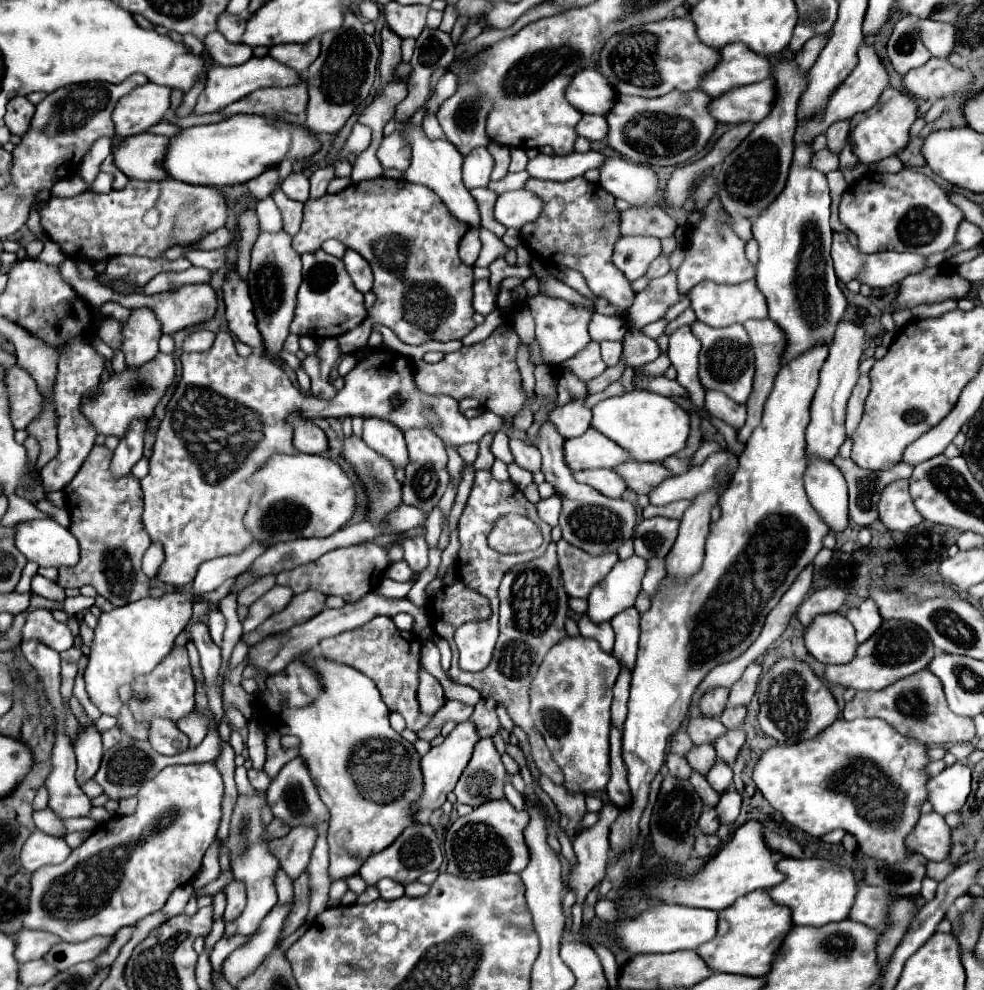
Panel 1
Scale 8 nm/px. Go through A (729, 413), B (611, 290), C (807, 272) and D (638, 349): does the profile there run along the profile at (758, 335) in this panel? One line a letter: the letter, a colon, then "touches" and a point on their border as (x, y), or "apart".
A: touches (746, 417)
B: apart
C: touches (783, 332)
D: apart

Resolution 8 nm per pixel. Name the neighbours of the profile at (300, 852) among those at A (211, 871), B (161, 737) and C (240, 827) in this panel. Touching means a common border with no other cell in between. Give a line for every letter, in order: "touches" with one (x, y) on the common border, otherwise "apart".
A: apart
B: apart
C: touches (274, 854)

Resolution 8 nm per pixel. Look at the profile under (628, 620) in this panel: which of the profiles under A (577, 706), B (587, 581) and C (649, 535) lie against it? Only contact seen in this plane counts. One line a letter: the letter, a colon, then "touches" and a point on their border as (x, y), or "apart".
A: touches (616, 659)
B: apart
C: apart

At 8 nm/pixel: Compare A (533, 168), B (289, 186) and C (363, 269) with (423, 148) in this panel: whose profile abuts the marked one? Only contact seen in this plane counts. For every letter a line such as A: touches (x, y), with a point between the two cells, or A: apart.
A: apart
B: apart
C: apart

